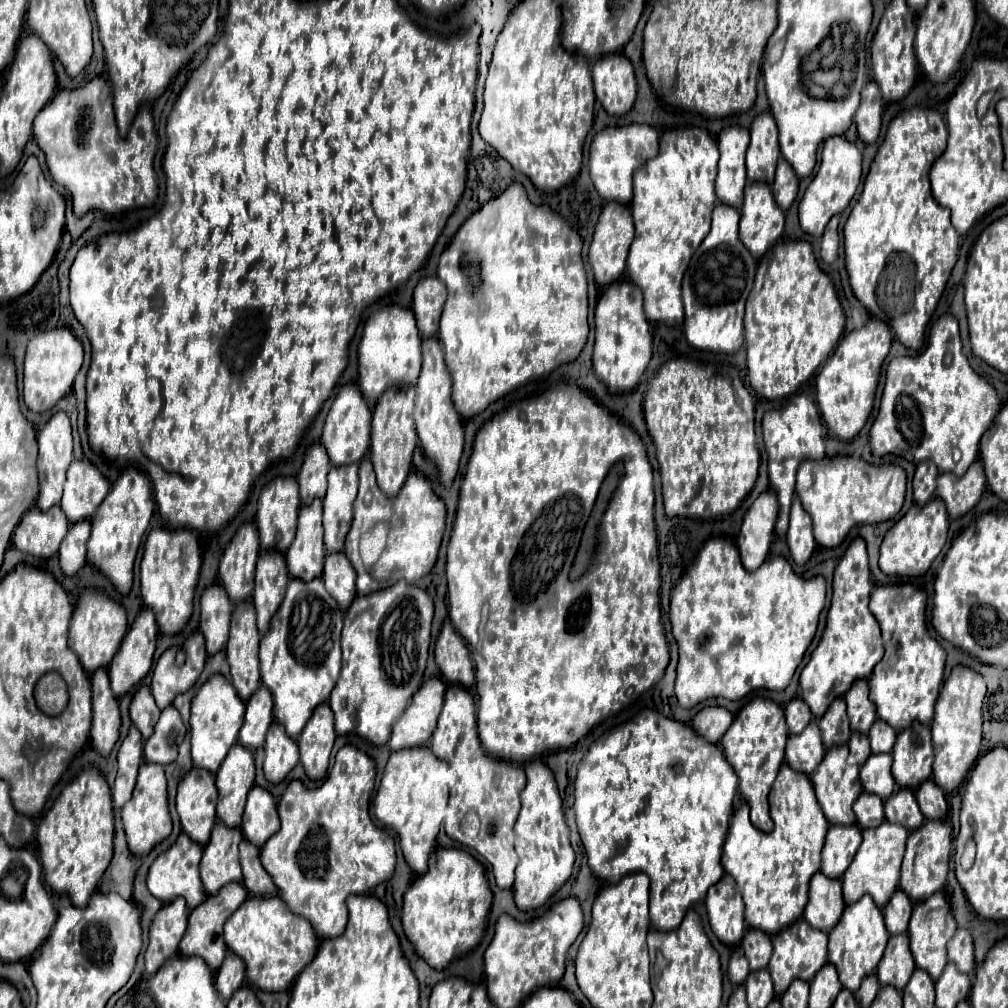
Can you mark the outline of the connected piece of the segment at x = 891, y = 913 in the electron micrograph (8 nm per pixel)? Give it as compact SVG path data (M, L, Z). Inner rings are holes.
M896 891L888 905L884 907L884 921L890 935L902 935L908 931L908 921L912 915L912 901L904 891Z

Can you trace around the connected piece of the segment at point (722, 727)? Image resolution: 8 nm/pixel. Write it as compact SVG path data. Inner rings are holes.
M716 705L704 707L700 713L696 713L696 717L692 719L692 729L696 729L696 733L700 733L700 737L704 737L706 741L712 741L714 745L724 737L724 733L728 731L728 727L732 725L734 717Z

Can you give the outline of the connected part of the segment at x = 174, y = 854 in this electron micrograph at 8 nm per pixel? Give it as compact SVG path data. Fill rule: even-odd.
M180 833L176 843L152 863L148 877L146 877L148 891L164 903L174 901L176 897L184 897L188 903L188 909L194 909L196 905L200 905L206 899L206 893L202 889L202 881L200 881L200 871L198 871L200 857L202 857L202 845L194 843L186 833Z

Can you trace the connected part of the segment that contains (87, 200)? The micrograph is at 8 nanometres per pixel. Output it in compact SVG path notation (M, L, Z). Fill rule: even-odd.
M94 79L80 89L60 91L34 119L32 137L46 155L52 179L70 191L72 211L80 219L90 211L116 215L136 207L154 205L158 197L158 175L154 171L156 133L148 109L140 113L140 125L130 131L130 139L118 135L112 111L112 85L106 79ZM82 111L90 111L90 131L78 141L74 125Z

